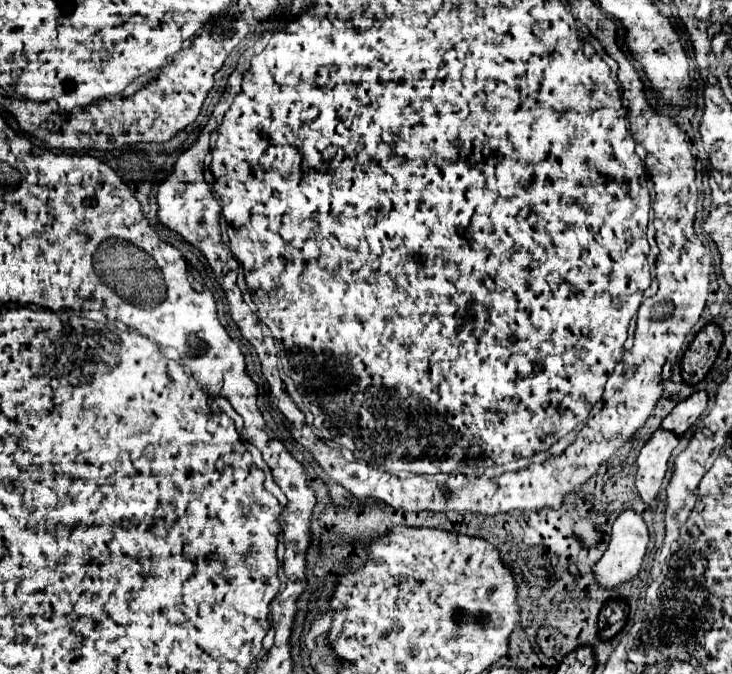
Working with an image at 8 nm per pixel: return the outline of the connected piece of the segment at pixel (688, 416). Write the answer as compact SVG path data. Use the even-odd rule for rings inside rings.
M694 391L688 399L680 401L674 407L674 411L662 421L662 429L672 431L678 437L682 437L696 423L696 419L704 413L706 405L708 405L706 391Z

